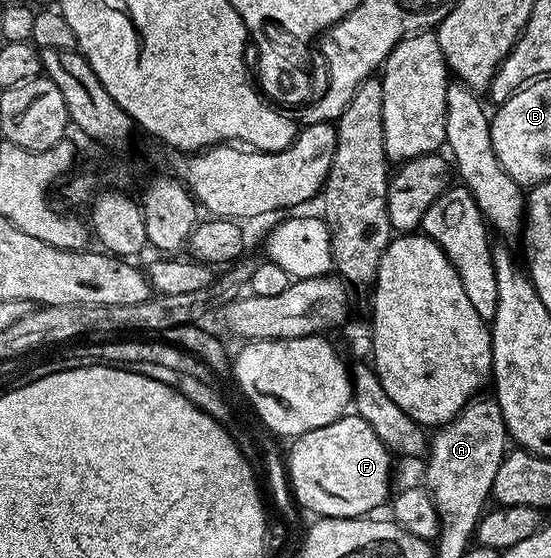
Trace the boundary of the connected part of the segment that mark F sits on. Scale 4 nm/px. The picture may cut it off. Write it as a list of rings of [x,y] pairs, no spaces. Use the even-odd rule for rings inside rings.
[[[344,413],[325,428],[300,434],[290,446],[291,455],[285,458],[287,477],[294,500],[304,511],[312,510],[321,518],[361,518],[388,501],[393,455],[359,414]]]

